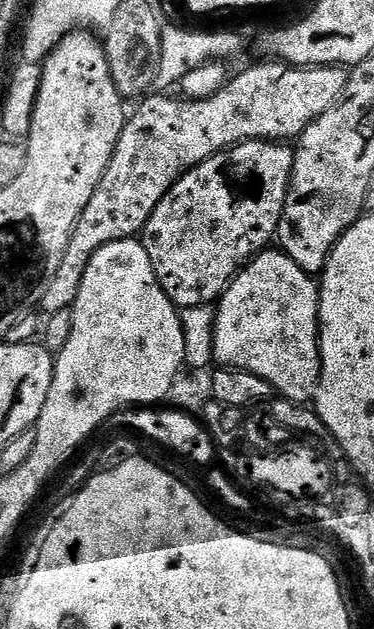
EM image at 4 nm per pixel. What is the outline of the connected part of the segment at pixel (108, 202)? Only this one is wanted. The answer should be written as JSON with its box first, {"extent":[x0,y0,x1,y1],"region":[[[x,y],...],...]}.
{"extent":[40,62,348,317],"region":[[[285,62],[273,63],[258,64],[255,68],[244,69],[239,76],[231,75],[215,96],[203,100],[177,100],[176,97],[170,96],[174,94],[147,95],[141,101],[143,104],[135,112],[129,113],[108,166],[88,206],[84,206],[80,218],[74,223],[74,233],[70,235],[68,250],[64,250],[64,258],[56,274],[52,274],[48,286],[42,292],[40,308],[43,308],[43,313],[47,317],[60,314],[60,310],[65,308],[73,309],[74,300],[80,290],[80,282],[94,252],[108,243],[137,237],[148,222],[152,210],[156,210],[156,206],[164,198],[164,194],[168,194],[171,186],[191,168],[200,166],[218,152],[224,152],[236,144],[245,144],[247,140],[293,141],[301,136],[302,131],[312,122],[316,122],[320,114],[324,114],[338,101],[338,96],[346,85],[348,72],[342,66],[295,66]]]}

